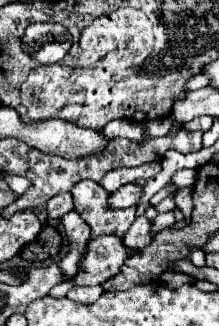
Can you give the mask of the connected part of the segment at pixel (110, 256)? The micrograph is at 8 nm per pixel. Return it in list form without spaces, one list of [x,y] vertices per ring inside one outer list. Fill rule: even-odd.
[[[116,235],[94,237],[88,243],[88,249],[82,257],[78,273],[70,279],[70,285],[72,287],[100,285],[120,271],[126,257],[128,257],[128,251],[122,239],[116,239]]]

